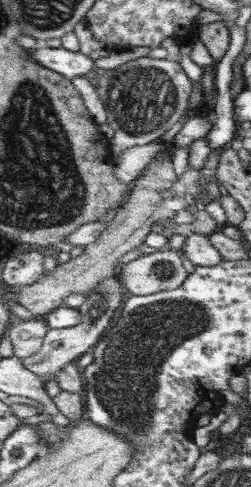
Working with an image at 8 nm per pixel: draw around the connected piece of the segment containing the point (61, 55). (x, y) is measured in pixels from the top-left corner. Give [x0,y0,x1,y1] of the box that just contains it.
[30,45,94,79]

